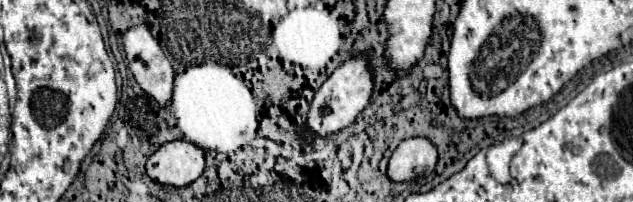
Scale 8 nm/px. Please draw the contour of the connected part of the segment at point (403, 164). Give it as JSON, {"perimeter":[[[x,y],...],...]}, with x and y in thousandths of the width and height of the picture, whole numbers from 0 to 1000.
{"perimeter":[[[673,678],[638,688],[616,777],[613,876],[616,896],[648,896],[654,876],[673,876],[692,807],[689,718]]]}

